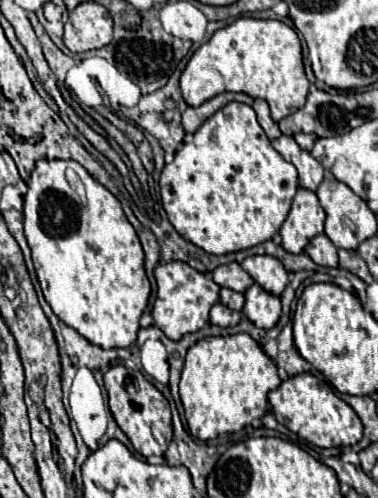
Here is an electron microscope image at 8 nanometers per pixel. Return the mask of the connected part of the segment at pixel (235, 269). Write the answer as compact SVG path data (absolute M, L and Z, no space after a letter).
M228 263L228 265L220 265L212 271L214 275L214 281L220 285L220 287L228 287L228 289L234 289L238 293L244 293L246 289L252 287L254 279L238 265L238 263Z

